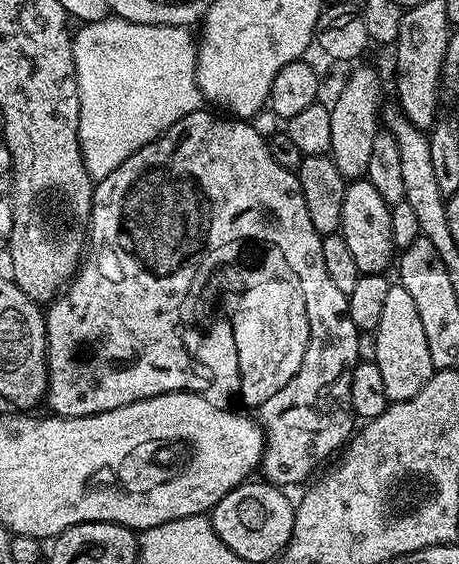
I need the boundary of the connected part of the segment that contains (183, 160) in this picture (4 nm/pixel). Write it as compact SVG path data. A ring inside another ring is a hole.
M200 108L194 110L193 112L189 112L189 116L181 116L181 120L177 120L177 124L173 124L173 128L169 128L157 140L153 140L149 144L145 144L145 148L141 148L137 152L133 152L133 156L129 156L129 160L125 160L122 164L120 164L120 166L113 168L113 172L109 172L109 176L100 178L94 183L93 189L91 191L91 221L89 223L89 241L85 247L85 261L82 263L82 265L80 265L75 277L71 279L66 289L64 289L62 293L60 293L59 297L56 298L54 302L50 303L50 305L48 305L45 310L45 317L47 319L47 396L45 402L46 405L51 405L50 413L52 415L58 416L60 418L80 418L81 416L89 416L90 414L109 412L113 408L121 408L125 404L133 404L137 400L145 400L146 398L161 396L162 394L172 394L178 390L190 390L192 392L210 391L213 386L212 380L205 380L205 384L201 384L201 382L199 382L199 380L197 380L197 378L191 374L191 370L189 370L189 362L187 362L187 358L185 358L185 352L181 350L181 346L179 346L179 340L175 338L175 332L173 332L173 328L175 328L175 320L177 320L177 308L179 308L179 302L181 302L181 298L183 298L183 292L185 292L185 288L187 288L187 284L189 284L189 278L191 278L191 272L193 272L193 270L191 270L191 266L193 266L193 262L195 262L197 254L203 250L203 244L219 244L219 242L227 242L227 240L231 242L233 238L239 238L239 236L257 236L257 238L267 238L267 240L271 240L271 242L275 242L275 244L277 244L277 260L289 260L289 262L293 264L293 268L299 272L299 276L301 276L301 280L303 280L303 284L305 284L305 302L301 302L301 304L303 304L303 311L301 314L305 314L305 318L311 318L311 322L305 322L305 324L311 324L311 327L309 327L309 332L313 332L313 336L307 336L307 338L305 338L305 370L303 370L303 376L301 376L301 380L299 380L299 382L303 382L303 384L297 384L297 382L293 384L293 382L291 382L291 384L289 384L289 388L285 388L281 394L277 394L277 396L275 396L273 400L269 400L265 406L255 406L250 411L255 421L258 422L260 426L262 426L265 435L263 460L261 463L262 477L266 479L266 481L270 482L272 486L277 486L280 488L292 488L291 486L297 485L298 482L305 481L306 478L309 477L310 474L313 473L314 470L317 469L318 466L321 465L322 462L325 461L331 453L334 452L334 450L336 450L336 452L342 451L344 447L348 445L349 439L352 437L353 431L356 429L357 419L351 408L349 384L351 383L351 369L353 369L354 366L360 361L359 357L357 356L357 340L359 339L360 331L353 324L353 320L349 320L349 316L347 315L347 295L341 292L341 288L337 288L333 285L333 280L329 276L329 271L325 269L325 260L321 257L321 244L323 243L323 240L321 235L319 235L313 228L313 220L309 220L309 211L305 209L305 196L301 196L301 184L299 183L298 177L296 177L292 171L281 168L281 164L277 164L277 160L273 160L273 156L269 156L267 138L264 137L264 135L259 135L258 132L255 131L253 127L251 127L252 123L250 121L236 120L231 116L220 116L218 113L215 113L215 115L210 114L210 112L215 113L210 109Z

